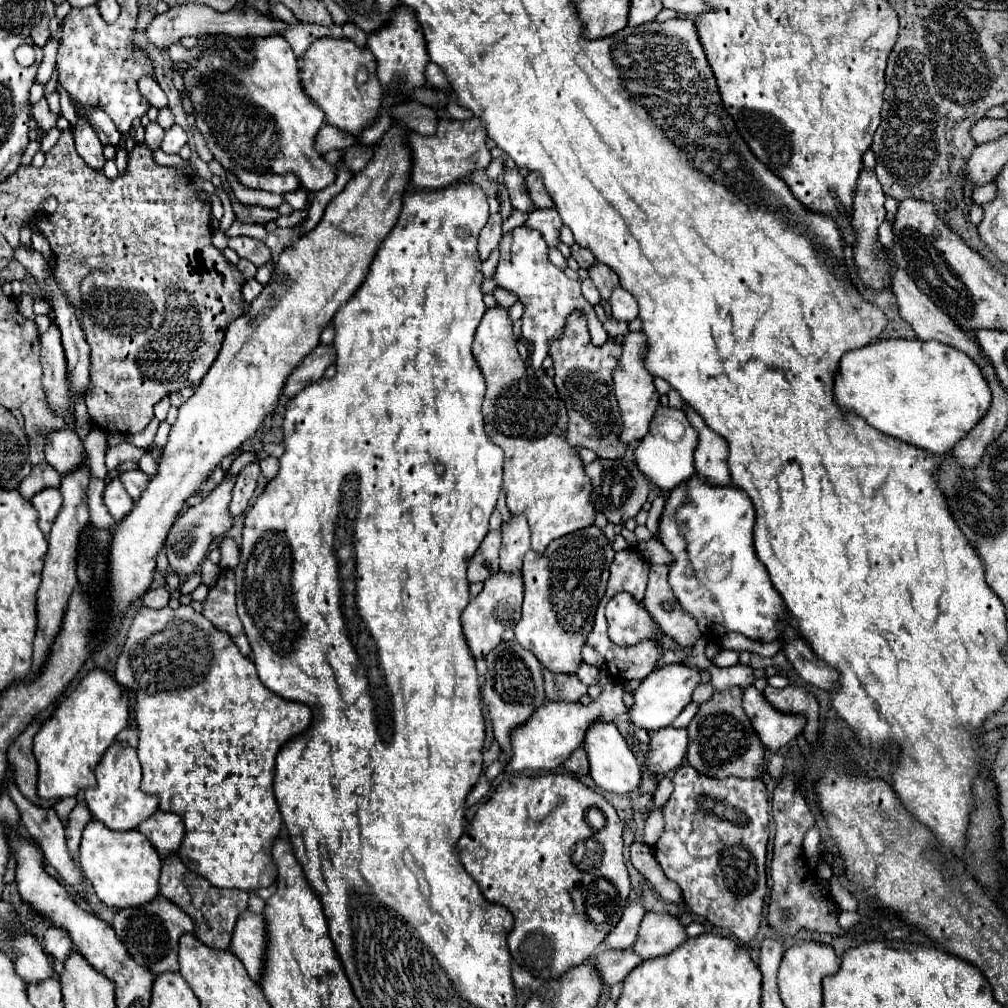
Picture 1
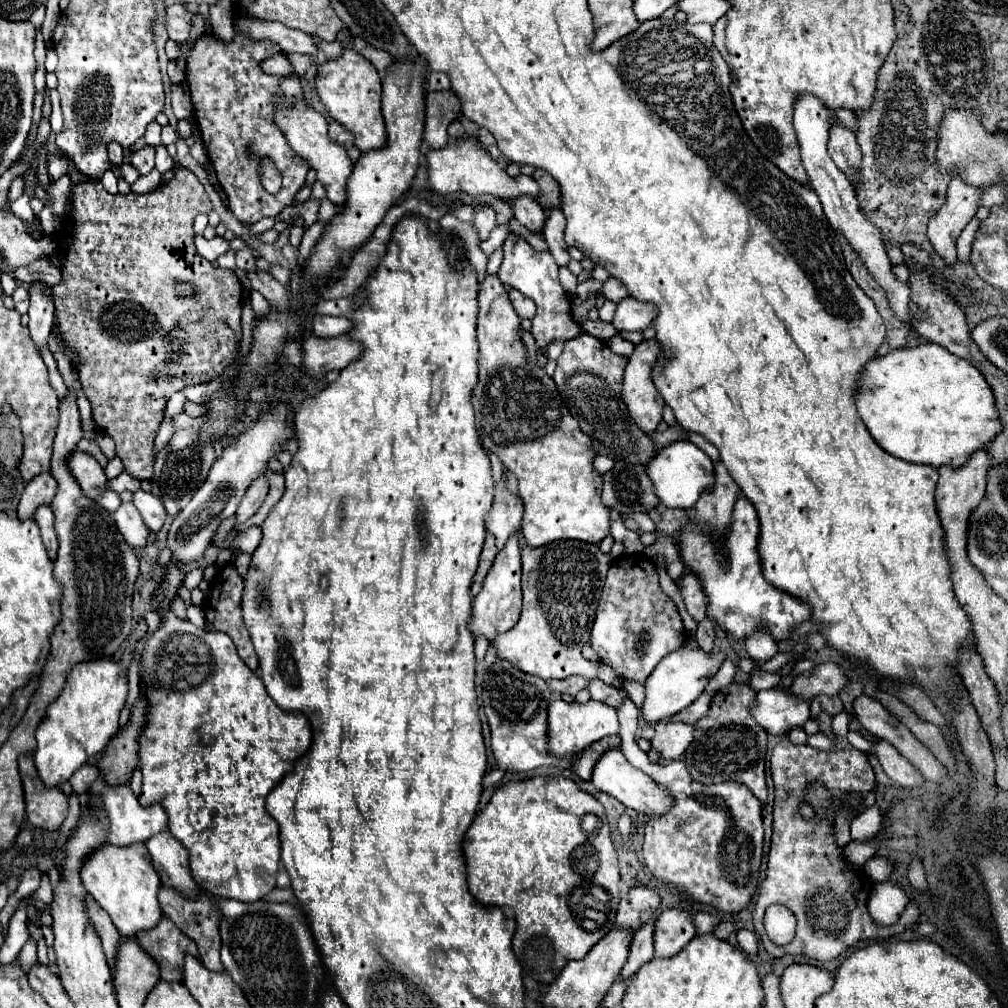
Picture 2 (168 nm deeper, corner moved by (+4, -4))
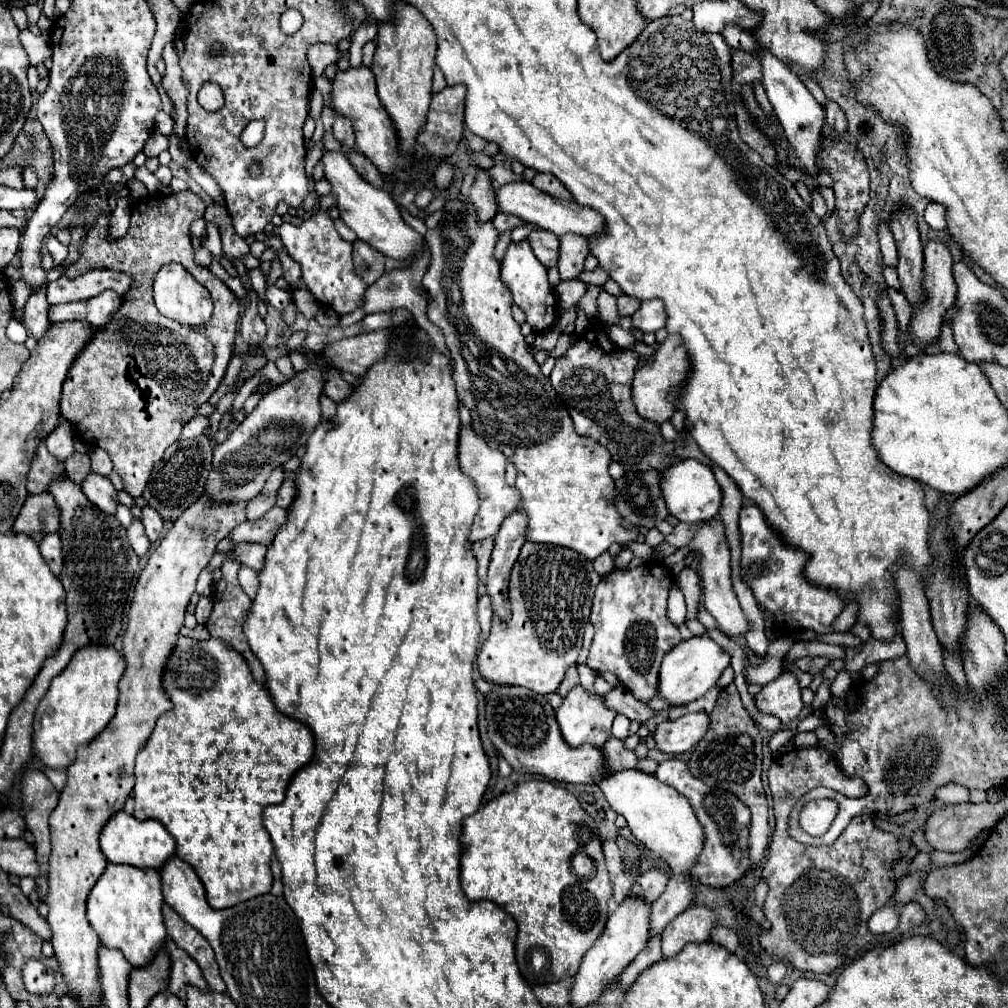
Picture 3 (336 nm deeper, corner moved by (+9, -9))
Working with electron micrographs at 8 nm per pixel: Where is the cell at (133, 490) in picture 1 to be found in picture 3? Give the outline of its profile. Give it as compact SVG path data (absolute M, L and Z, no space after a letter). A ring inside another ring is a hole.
M143 507L143 517L141 517L143 525L145 525L145 531L147 531L147 537L155 543L159 537L161 537L161 531L163 531L163 519L159 517L159 513L151 507Z

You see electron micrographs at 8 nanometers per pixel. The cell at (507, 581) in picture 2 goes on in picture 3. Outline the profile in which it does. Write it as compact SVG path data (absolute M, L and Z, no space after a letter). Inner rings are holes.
M523 509L513 511L495 537L495 547L491 553L489 563L489 579L487 579L487 593L493 603L493 613L499 619L509 619L509 571L519 557L519 551L525 543L525 529L527 529L527 515Z

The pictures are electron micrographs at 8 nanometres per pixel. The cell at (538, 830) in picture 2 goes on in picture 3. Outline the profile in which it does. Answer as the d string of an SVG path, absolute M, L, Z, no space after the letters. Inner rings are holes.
M531 779L531 781L519 783L513 791L501 793L499 797L489 801L485 807L481 807L477 813L473 813L473 815L463 819L463 829L461 829L461 887L463 887L465 895L471 901L487 899L487 901L495 903L497 907L501 907L503 911L507 911L517 921L517 925L519 925L519 933L517 933L517 963L519 963L519 969L523 971L521 975L525 977L525 981L529 985L543 985L543 983L561 981L565 977L573 977L577 973L579 965L581 965L583 955L591 949L595 939L601 935L601 931L605 927L605 921L607 921L607 903L611 899L611 883L609 883L609 875L607 875L607 869L605 869L605 857L603 857L603 851L601 851L601 841L599 841L599 837L595 833L591 833L591 839L583 843L581 837L579 837L579 827L587 827L587 829L593 831L595 823L581 809L581 805L575 799L575 795L569 793L567 789L563 789L563 787L555 787L553 783L539 781L539 779ZM577 851L585 851L595 863L595 869L593 869L593 873L589 877L577 877L577 873L573 871L571 859L573 859L573 855Z

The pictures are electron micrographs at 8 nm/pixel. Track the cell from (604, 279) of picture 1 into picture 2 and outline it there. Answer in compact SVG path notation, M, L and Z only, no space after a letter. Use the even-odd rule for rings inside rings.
M608 278L602 284L602 294L612 302L620 302L622 298L626 298L626 286L622 286L622 282L618 282L616 278Z

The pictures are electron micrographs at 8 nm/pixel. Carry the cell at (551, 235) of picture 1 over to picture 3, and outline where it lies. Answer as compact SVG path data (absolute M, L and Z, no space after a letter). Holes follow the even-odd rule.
M561 235L559 275L563 281L573 281L583 273L583 263L589 255L589 243L579 235Z

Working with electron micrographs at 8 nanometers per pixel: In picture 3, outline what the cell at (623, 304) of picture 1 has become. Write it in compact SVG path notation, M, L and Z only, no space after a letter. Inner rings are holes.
M661 299L643 301L639 311L635 311L635 315L633 315L633 323L643 333L647 333L647 331L659 331L661 327L665 327L665 323L667 323L667 311L665 311L663 301Z

